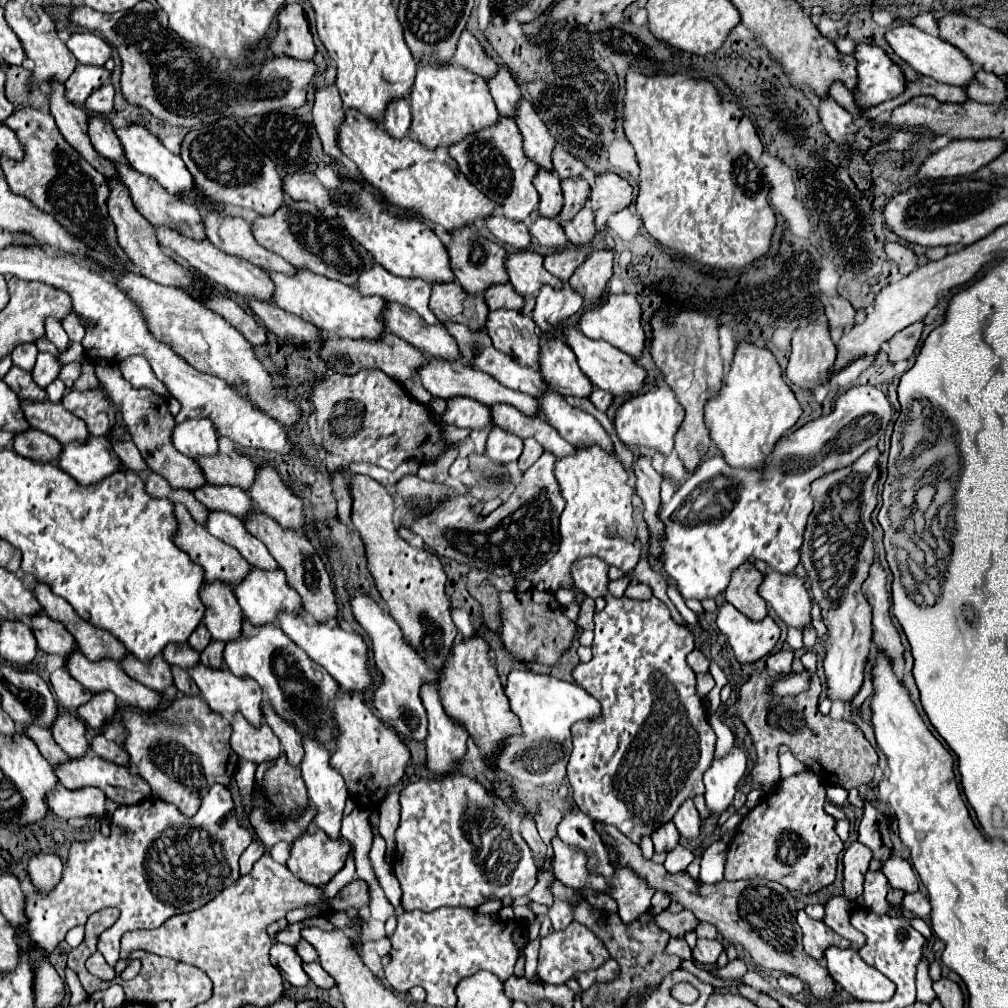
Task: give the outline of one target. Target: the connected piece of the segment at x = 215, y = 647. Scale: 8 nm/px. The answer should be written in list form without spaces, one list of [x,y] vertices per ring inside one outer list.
[[[212,640],[208,644],[208,648],[204,648],[204,652],[200,654],[200,662],[210,666],[210,668],[220,668],[224,658],[222,658],[222,652],[224,652],[224,642],[218,642],[218,640]]]

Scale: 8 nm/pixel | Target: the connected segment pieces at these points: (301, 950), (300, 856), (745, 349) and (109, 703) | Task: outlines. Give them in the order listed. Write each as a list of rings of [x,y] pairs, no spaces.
[[[300,940],[294,948],[296,948],[298,956],[302,958],[302,962],[316,962],[316,960],[318,960],[316,950],[314,950],[314,948],[312,948],[312,944],[308,944],[306,940]]]
[[[320,830],[314,834],[302,834],[292,844],[288,870],[300,880],[322,888],[344,868],[350,850],[352,844],[348,840],[332,840]]]
[[[738,340],[734,360],[732,360],[728,374],[722,380],[722,388],[716,396],[712,396],[706,402],[704,410],[706,410],[706,426],[710,428],[712,440],[722,450],[726,462],[730,466],[736,466],[736,468],[756,468],[756,466],[760,466],[764,462],[764,458],[772,452],[774,444],[786,434],[788,428],[792,428],[796,424],[796,420],[802,414],[802,408],[800,408],[798,400],[794,398],[794,392],[782,380],[782,370],[778,366],[774,354],[768,348],[758,348],[758,346],[754,346],[752,342],[746,342],[746,340]]]
[[[96,692],[92,700],[82,704],[76,712],[84,724],[100,732],[116,712],[116,696],[112,692]]]

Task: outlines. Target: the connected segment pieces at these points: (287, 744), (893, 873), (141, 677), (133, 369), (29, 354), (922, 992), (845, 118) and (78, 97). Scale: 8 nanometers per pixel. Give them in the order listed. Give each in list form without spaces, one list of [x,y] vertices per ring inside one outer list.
[[[264,702],[262,710],[264,710],[262,712],[264,720],[268,722],[268,726],[274,730],[274,734],[282,742],[282,748],[284,748],[284,752],[288,756],[288,764],[300,766],[300,762],[304,758],[302,736],[296,732],[296,728],[292,728],[292,724],[284,724],[284,720],[280,720],[280,716],[276,716],[276,712],[272,712],[272,706],[268,702]]]
[[[890,856],[890,858],[884,862],[882,872],[884,872],[884,876],[888,878],[888,884],[890,884],[892,888],[898,888],[898,890],[904,890],[904,892],[916,892],[918,886],[920,886],[916,872],[912,870],[910,862],[904,860],[904,858]]]
[[[124,656],[122,668],[140,684],[156,690],[156,692],[164,692],[172,686],[172,672],[170,666],[166,664],[166,660],[162,656],[154,656],[148,664],[142,664],[142,660],[136,660],[136,656]]]
[[[126,358],[126,360],[122,360],[118,366],[120,366],[120,370],[124,372],[124,378],[126,378],[130,384],[134,384],[136,388],[150,388],[150,390],[154,390],[156,394],[160,394],[160,396],[164,396],[164,398],[170,396],[168,390],[164,388],[164,384],[156,378],[156,374],[152,372],[150,364],[148,364],[144,358],[140,358],[140,360],[136,360],[136,358]]]
[[[20,344],[12,350],[12,362],[18,364],[24,370],[32,370],[36,364],[36,356],[38,356],[38,348],[36,344]]]
[[[922,956],[922,962],[918,964],[918,974],[916,974],[916,988],[918,988],[918,1000],[920,1002],[932,1002],[936,996],[930,996],[930,986],[932,986],[932,978],[928,974],[930,962],[926,956]]]
[[[830,96],[820,98],[820,102],[818,102],[816,108],[818,108],[818,116],[820,116],[820,120],[822,120],[828,136],[830,136],[836,144],[840,144],[840,146],[844,148],[844,146],[848,144],[848,140],[846,140],[848,134],[854,136],[854,134],[858,132],[852,114],[850,114],[848,110],[844,110],[844,108],[842,108],[834,98],[830,98]]]
[[[76,64],[72,76],[64,82],[66,98],[70,102],[74,102],[76,106],[82,106],[86,102],[86,98],[108,80],[108,76],[110,76],[110,72],[106,68]]]

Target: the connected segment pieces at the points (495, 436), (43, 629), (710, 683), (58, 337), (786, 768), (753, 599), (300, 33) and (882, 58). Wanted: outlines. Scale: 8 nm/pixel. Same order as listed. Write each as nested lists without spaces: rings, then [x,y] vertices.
[[[494,426],[488,442],[486,442],[486,454],[502,464],[510,464],[516,462],[520,458],[520,450],[522,450],[522,438],[512,434],[512,432],[504,432],[502,428]]]
[[[44,612],[30,616],[30,620],[32,620],[32,632],[36,636],[40,650],[50,654],[60,654],[62,658],[66,658],[68,652],[76,648],[74,638],[66,632],[64,624],[48,618]]]
[[[706,672],[706,674],[698,674],[698,676],[696,676],[696,680],[698,680],[698,682],[696,682],[698,694],[704,698],[704,696],[714,688],[714,678]]]
[[[50,316],[44,324],[46,324],[46,338],[48,338],[52,344],[56,344],[60,352],[62,352],[62,350],[66,350],[70,340],[67,333],[64,332],[62,324],[60,324],[56,318],[52,318],[52,316]]]
[[[784,752],[784,754],[780,754],[780,776],[782,776],[782,778],[794,776],[794,774],[804,772],[804,770],[806,770],[806,766],[804,766],[798,758],[794,758],[792,752]]]
[[[742,564],[742,568],[732,572],[732,580],[724,590],[726,602],[730,602],[752,620],[762,620],[766,616],[766,602],[758,596],[762,576],[764,574],[758,572],[752,564]]]
[[[286,4],[278,14],[278,34],[268,42],[276,56],[312,60],[316,46],[312,40],[306,12],[300,4]]]
[[[860,42],[856,44],[854,58],[858,70],[854,100],[860,108],[870,108],[902,94],[906,80],[882,48]]]

